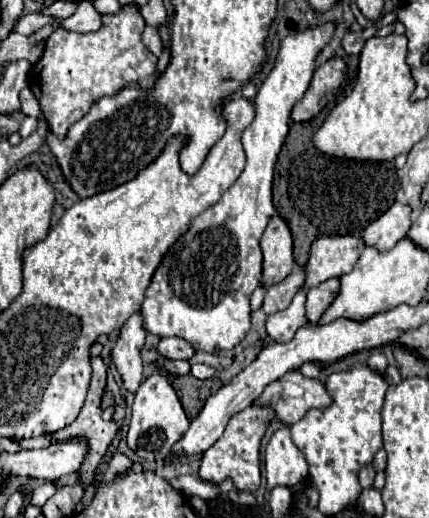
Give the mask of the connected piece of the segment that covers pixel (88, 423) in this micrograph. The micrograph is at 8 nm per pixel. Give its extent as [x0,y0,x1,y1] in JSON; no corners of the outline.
[51,356,117,488]

